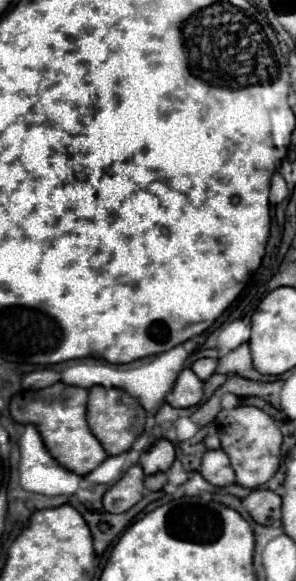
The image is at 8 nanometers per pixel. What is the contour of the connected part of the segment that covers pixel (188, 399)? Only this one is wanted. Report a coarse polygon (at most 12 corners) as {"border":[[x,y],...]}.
{"border":[[187,368],[165,400],[173,408],[199,404],[203,382]]}

